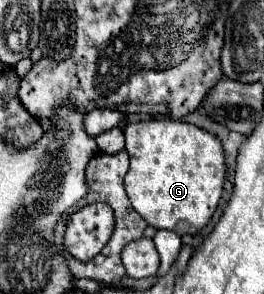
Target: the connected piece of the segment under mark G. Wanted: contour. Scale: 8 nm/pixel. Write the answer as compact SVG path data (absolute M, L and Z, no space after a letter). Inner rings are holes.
M173 119L129 123L125 133L125 151L129 153L131 165L125 175L125 191L133 209L155 229L169 229L177 235L197 233L211 219L217 203L223 195L225 185L225 155L223 145L211 133Z

